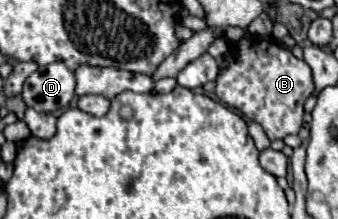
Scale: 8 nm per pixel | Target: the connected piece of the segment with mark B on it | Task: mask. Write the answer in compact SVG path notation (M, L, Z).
M253 35L233 45L229 53L233 55L233 63L217 77L217 97L239 109L247 119L257 121L271 141L283 139L289 133L299 133L305 115L303 105L315 89L311 67L291 51L281 49L273 39L259 39Z

